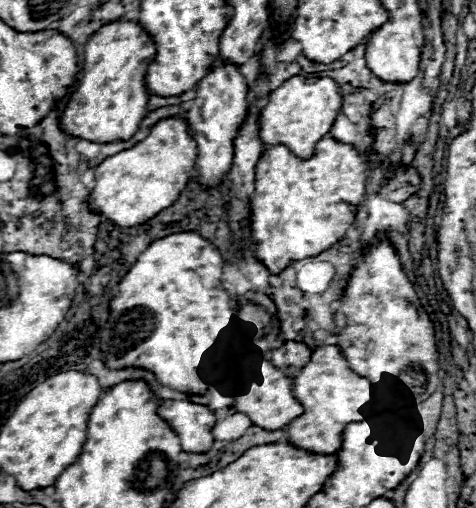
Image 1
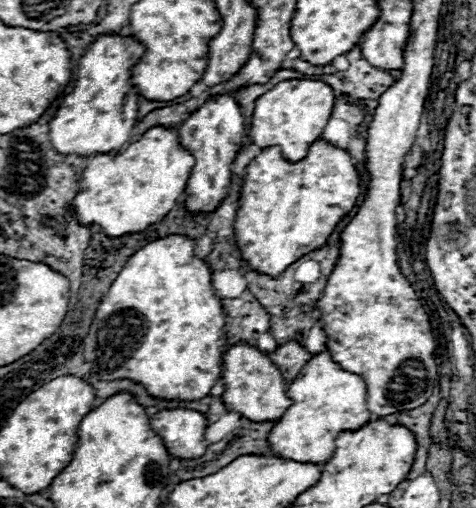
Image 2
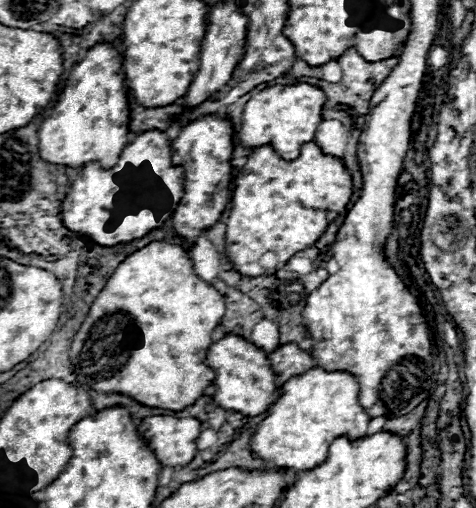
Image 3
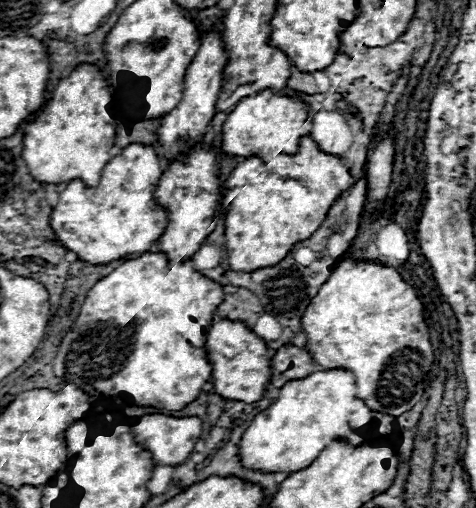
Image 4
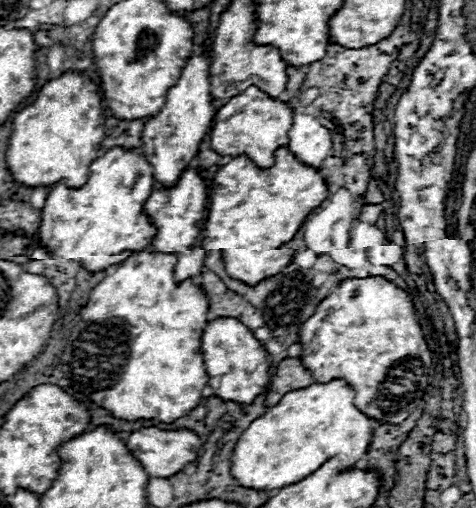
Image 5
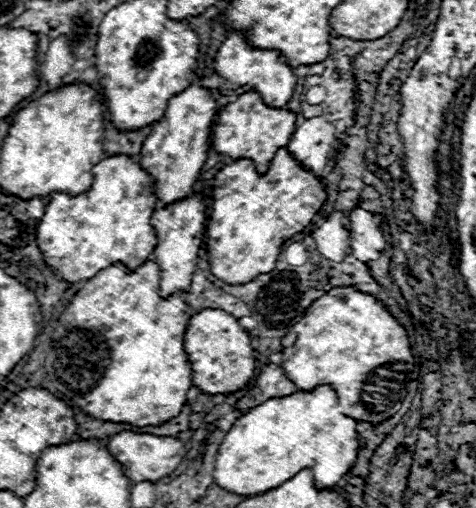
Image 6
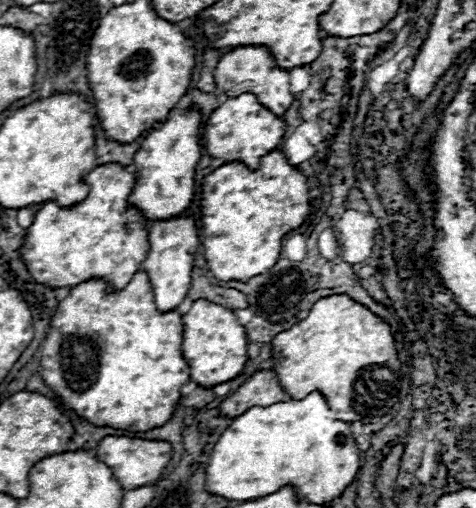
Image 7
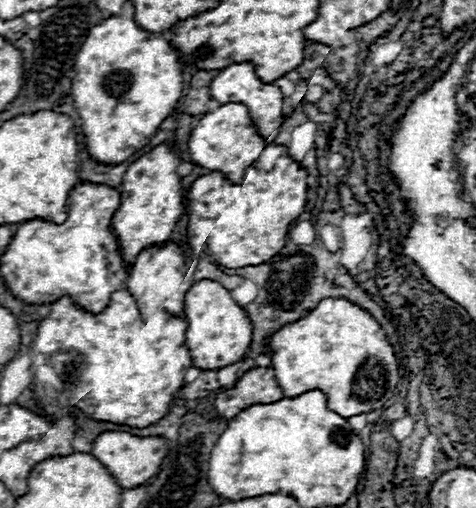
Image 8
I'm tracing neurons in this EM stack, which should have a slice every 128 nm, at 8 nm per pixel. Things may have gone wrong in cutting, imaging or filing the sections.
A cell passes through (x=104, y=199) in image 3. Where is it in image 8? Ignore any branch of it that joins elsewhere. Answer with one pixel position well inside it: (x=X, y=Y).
(x=82, y=258)

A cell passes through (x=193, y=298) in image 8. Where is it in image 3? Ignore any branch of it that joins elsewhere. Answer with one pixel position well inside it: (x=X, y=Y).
(x=244, y=383)

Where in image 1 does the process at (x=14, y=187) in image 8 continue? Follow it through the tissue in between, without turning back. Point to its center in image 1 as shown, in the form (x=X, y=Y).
(x=112, y=99)

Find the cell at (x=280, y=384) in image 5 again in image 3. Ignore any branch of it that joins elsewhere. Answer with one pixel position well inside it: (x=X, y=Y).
(x=289, y=361)

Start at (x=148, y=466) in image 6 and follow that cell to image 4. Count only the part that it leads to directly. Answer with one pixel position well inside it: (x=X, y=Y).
(x=171, y=440)

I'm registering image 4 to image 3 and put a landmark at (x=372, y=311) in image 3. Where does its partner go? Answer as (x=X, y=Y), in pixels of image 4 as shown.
(x=377, y=304)

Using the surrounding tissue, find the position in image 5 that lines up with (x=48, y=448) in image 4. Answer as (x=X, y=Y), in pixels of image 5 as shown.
(x=52, y=455)

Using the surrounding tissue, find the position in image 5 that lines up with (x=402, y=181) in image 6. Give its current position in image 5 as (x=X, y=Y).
(x=393, y=181)

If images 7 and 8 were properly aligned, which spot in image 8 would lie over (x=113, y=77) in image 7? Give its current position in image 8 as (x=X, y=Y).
(x=106, y=86)

